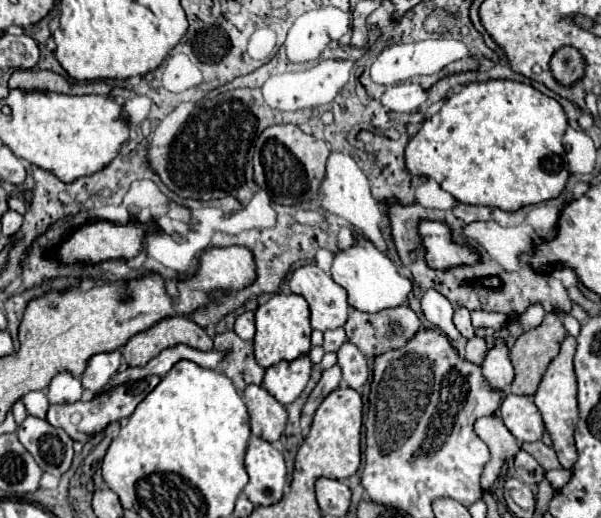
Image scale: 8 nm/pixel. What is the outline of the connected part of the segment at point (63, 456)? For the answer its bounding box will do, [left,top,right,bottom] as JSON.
[17,416,73,476]

